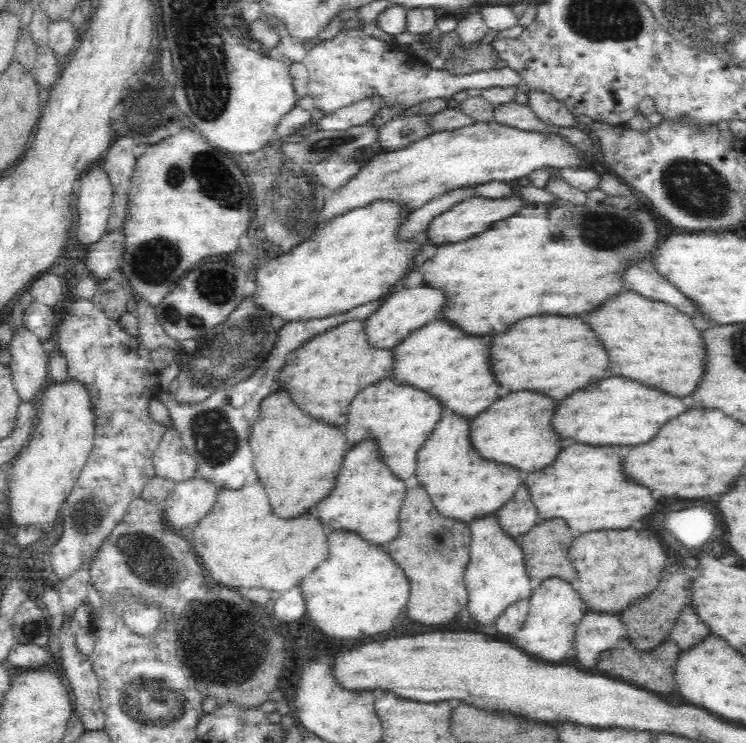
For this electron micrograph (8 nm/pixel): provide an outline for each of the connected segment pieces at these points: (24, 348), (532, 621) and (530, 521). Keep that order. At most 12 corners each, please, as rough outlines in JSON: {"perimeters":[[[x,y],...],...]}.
{"perimeters":[[[24,323],[7,346],[20,398],[48,384],[50,355]],[[575,584],[533,590],[514,644],[552,664],[572,656],[587,610]],[[520,485],[494,514],[502,532],[518,541],[540,521]]]}

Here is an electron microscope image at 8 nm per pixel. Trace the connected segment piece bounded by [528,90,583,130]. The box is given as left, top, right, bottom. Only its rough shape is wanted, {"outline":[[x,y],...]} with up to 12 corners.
{"outline":[[538,90],[528,105],[554,130],[583,127],[566,103]]}

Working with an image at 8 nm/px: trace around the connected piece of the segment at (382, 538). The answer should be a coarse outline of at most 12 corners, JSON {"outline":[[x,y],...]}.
{"outline":[[364,442],[310,514],[376,549],[399,533],[408,490]]}

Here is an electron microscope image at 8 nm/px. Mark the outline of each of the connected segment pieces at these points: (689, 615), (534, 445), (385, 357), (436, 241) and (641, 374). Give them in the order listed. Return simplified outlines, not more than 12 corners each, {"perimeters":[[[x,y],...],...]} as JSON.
{"perimeters":[[[688,604],[670,632],[681,654],[710,636]],[[506,394],[468,421],[482,461],[522,475],[560,452],[554,406]],[[348,322],[289,355],[276,382],[342,430],[389,378],[391,351]],[[472,198],[432,220],[433,249],[473,238],[516,214],[520,198]],[[624,289],[582,322],[606,370],[672,398],[700,378],[688,316]]]}

